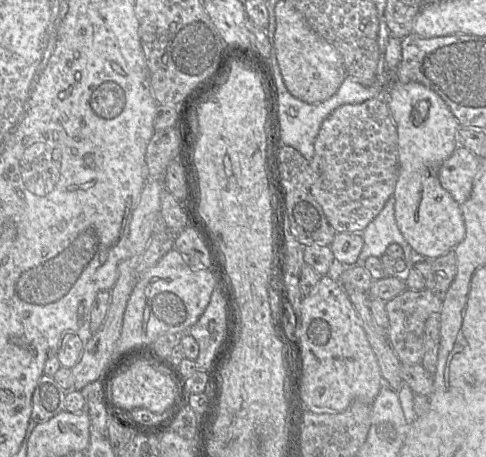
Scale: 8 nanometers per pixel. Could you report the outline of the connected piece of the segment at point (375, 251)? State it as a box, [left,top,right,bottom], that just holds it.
[358,197,413,268]

